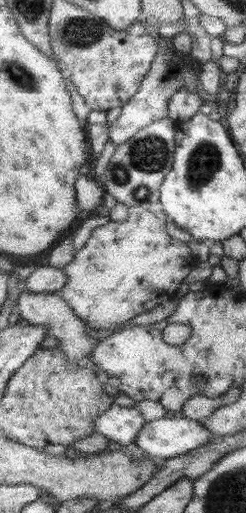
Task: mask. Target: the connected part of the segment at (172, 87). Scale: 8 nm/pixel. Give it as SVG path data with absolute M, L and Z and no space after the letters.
M158 37L158 52L152 59L148 72L142 77L139 89L127 100L126 104L121 106L120 114L117 119L108 124L108 140L112 142L115 148L125 140L132 138L141 128L147 124L160 120L167 116L168 99L178 92L179 88L185 88L188 92L198 93L197 71L198 63L192 60L190 55L185 57L174 52L171 55L165 55L166 44L162 37Z

